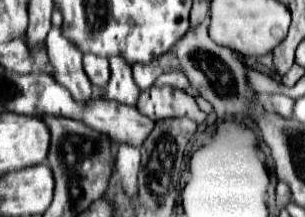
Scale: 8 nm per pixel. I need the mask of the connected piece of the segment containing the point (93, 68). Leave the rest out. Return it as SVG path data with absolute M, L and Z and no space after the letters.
M84 54L84 72L88 74L88 78L94 86L106 86L108 84L110 70L108 70L106 58L100 58L96 54Z

